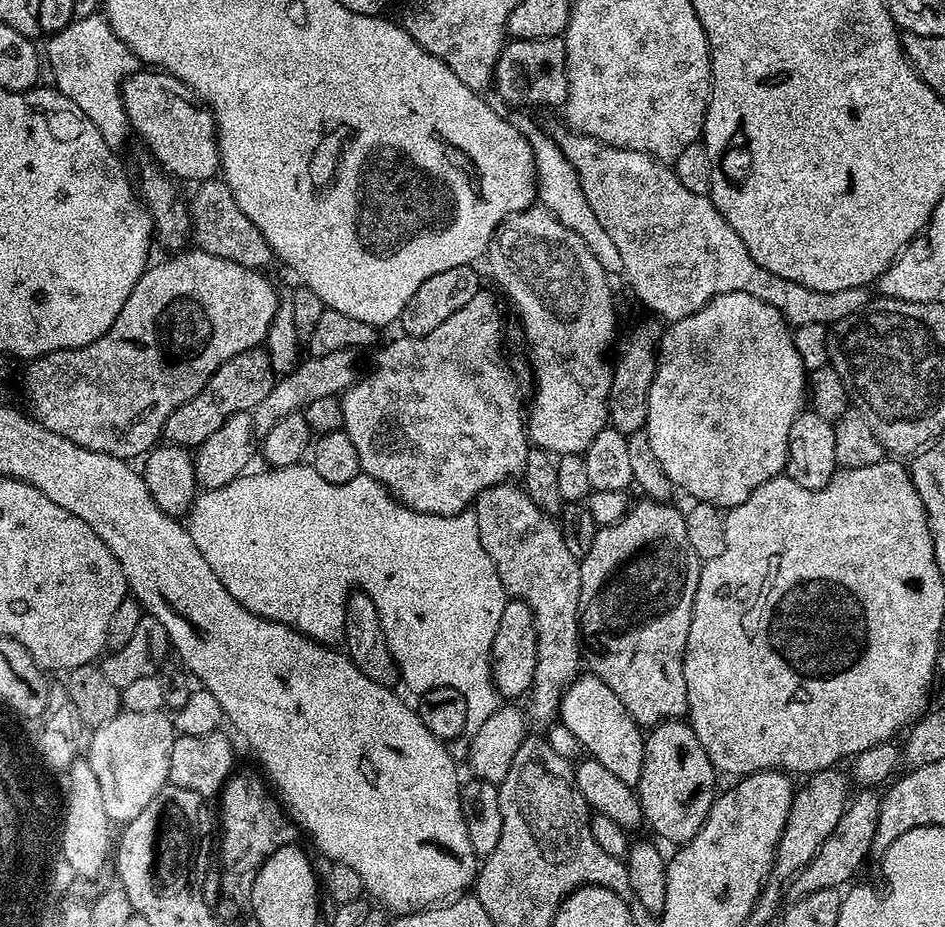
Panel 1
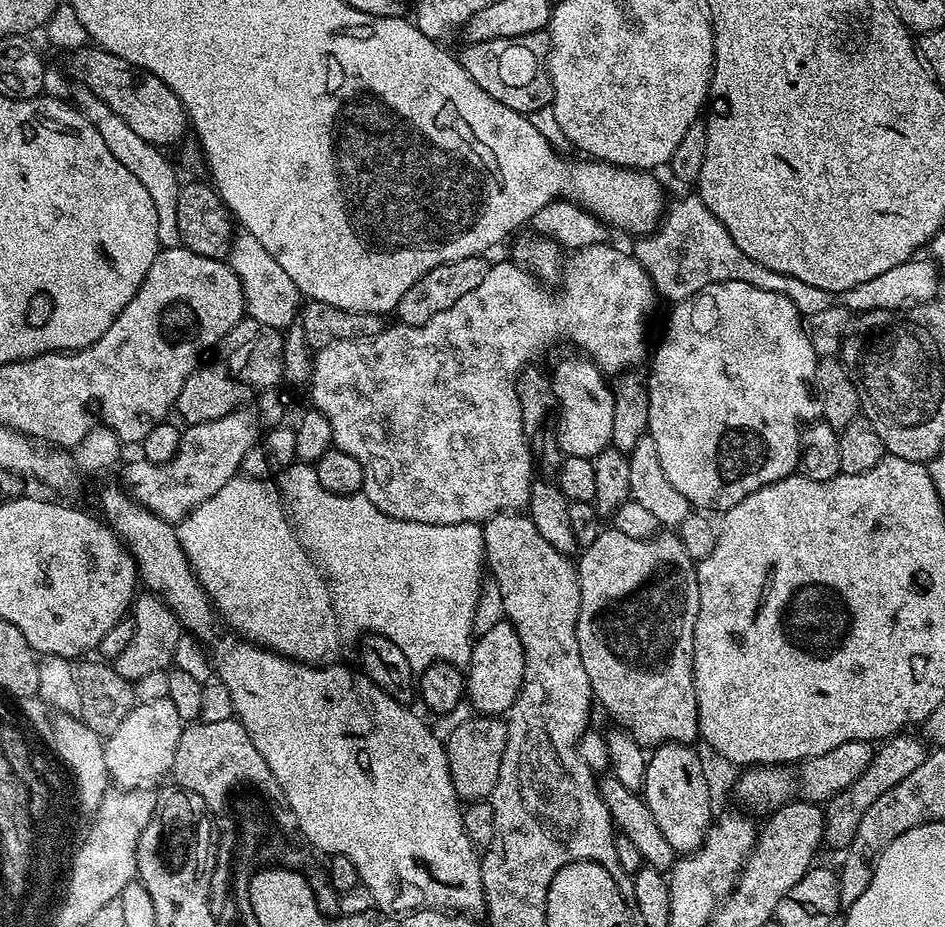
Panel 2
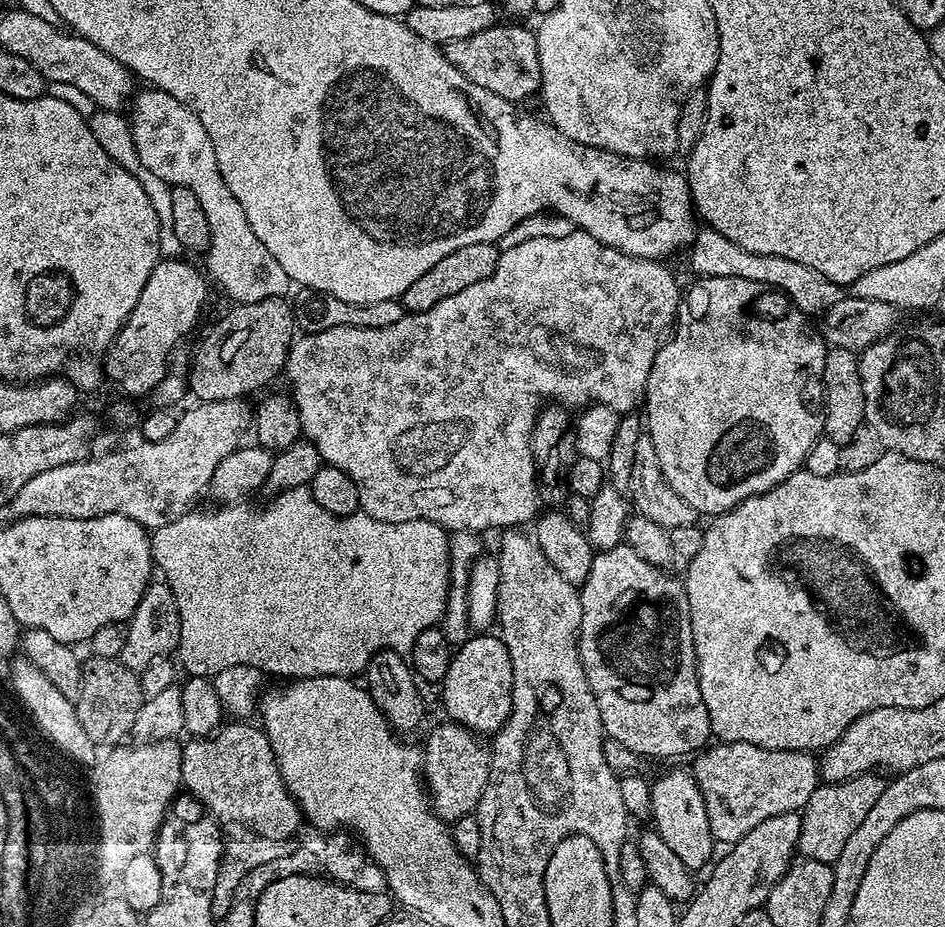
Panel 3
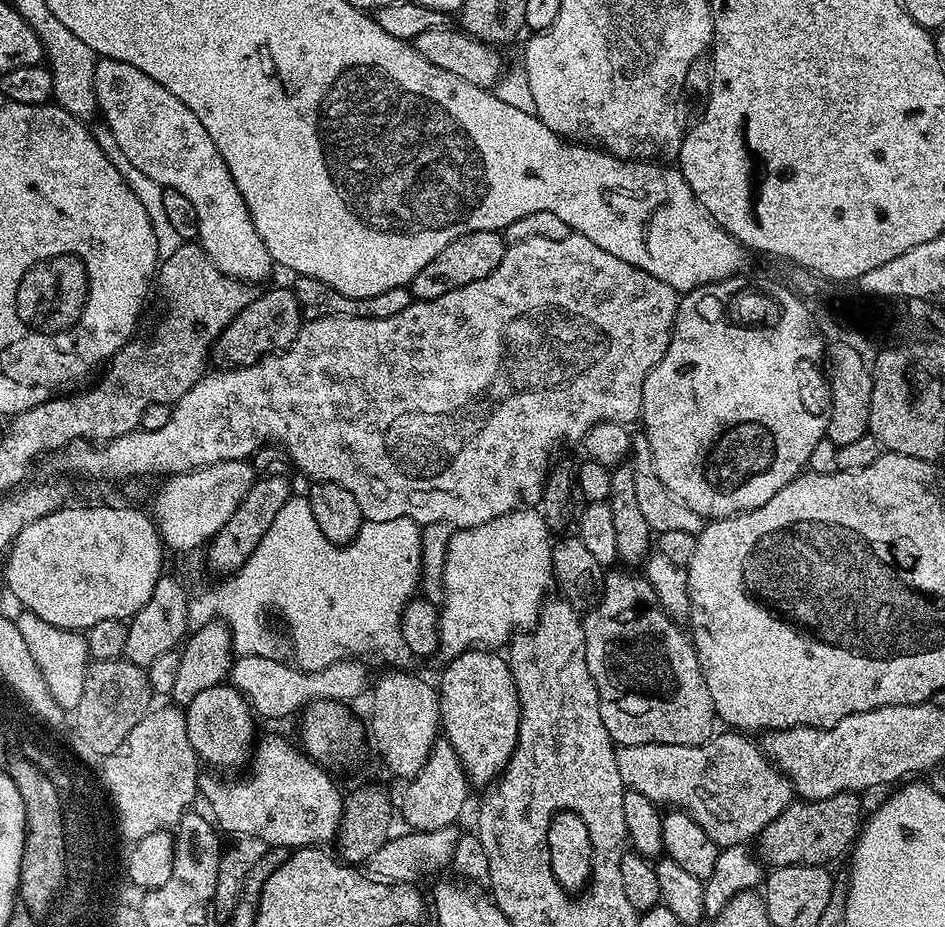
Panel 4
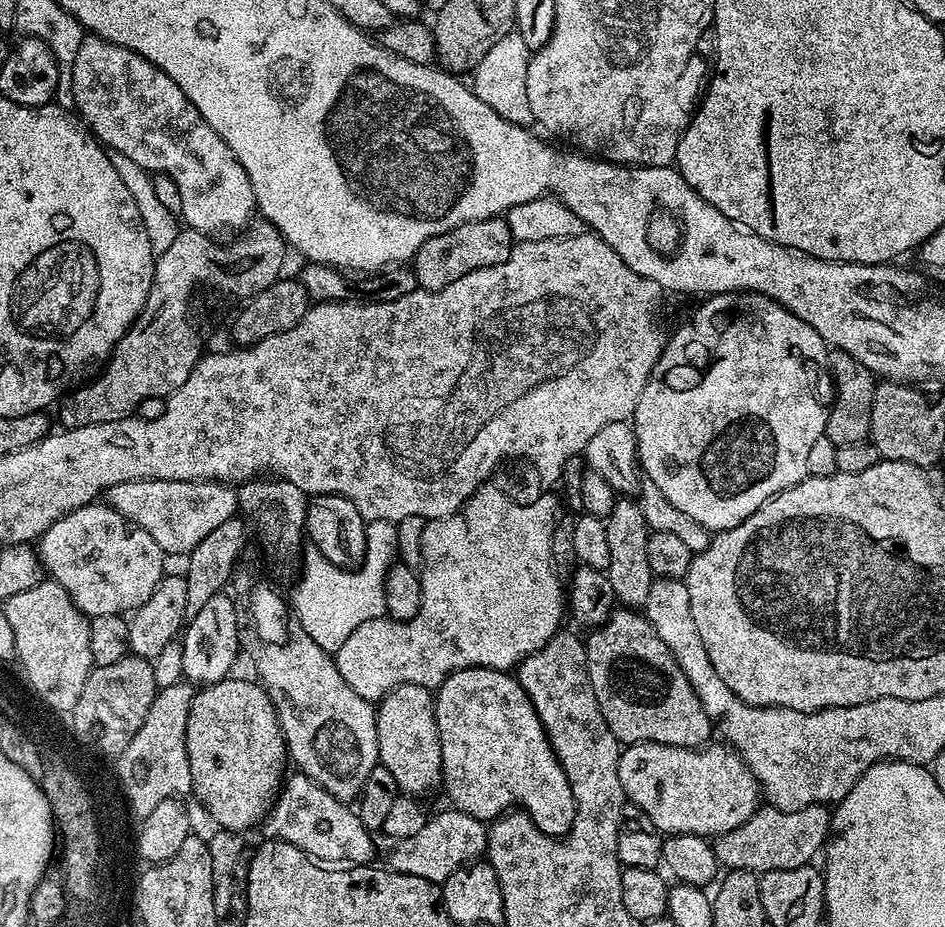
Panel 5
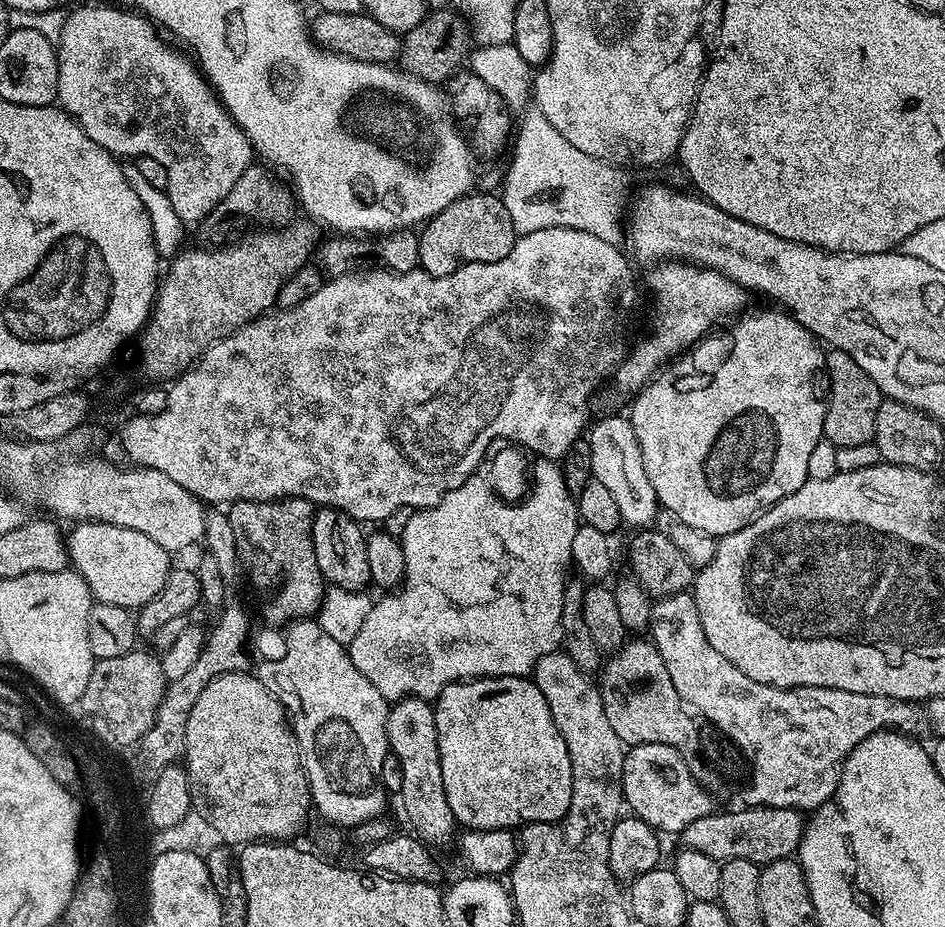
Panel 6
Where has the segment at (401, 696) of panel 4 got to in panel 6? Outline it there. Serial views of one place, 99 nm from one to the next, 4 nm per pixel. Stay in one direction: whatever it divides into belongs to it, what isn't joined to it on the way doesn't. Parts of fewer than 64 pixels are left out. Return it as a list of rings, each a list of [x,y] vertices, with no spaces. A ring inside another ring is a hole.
[[[405,696],[403,700],[397,700],[389,707],[386,718],[386,738],[388,750],[391,755],[398,758],[402,766],[402,786],[398,793],[400,804],[404,807],[404,816],[413,833],[423,843],[429,846],[444,844],[457,831],[458,825],[454,814],[450,810],[450,802],[446,802],[446,786],[442,786],[442,762],[438,754],[438,736],[434,726],[435,707],[429,701],[419,700],[416,696]]]

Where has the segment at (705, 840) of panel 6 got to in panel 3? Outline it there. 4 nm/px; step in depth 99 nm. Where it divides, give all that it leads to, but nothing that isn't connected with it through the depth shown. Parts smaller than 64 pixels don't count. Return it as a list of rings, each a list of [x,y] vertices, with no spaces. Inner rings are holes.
[[[867,772],[864,776],[855,776],[840,784],[821,783],[820,787],[814,790],[810,802],[806,802],[800,812],[799,855],[805,860],[835,864],[838,854],[842,854],[842,849],[846,847],[850,834],[858,830],[867,812],[874,807],[874,802],[878,802],[885,783],[885,777],[876,772]]]

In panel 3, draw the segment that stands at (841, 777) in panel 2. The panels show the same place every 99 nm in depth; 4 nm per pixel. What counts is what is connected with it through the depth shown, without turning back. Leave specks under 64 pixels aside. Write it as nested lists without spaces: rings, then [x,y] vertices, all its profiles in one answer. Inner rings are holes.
[[[716,742],[705,747],[695,760],[696,765],[691,765],[690,771],[696,777],[702,798],[706,802],[712,839],[724,846],[736,844],[743,836],[750,834],[754,826],[766,822],[766,818],[778,818],[778,814],[787,812],[800,812],[822,783],[817,757],[810,752],[770,750],[746,742]]]

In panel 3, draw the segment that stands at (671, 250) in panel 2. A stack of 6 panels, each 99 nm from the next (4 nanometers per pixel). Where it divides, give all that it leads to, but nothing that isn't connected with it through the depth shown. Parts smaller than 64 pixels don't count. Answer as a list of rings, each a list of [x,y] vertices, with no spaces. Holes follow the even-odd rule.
[[[704,226],[695,233],[687,253],[692,268],[697,277],[717,276],[718,278],[746,278],[750,282],[762,282],[771,288],[777,288],[785,292],[796,303],[798,310],[802,310],[809,318],[823,317],[828,308],[845,295],[845,289],[841,285],[830,282],[818,270],[810,270],[810,266],[802,266],[802,262],[790,262],[790,258],[778,258],[777,256],[763,256],[754,254],[718,234],[714,229]]]

